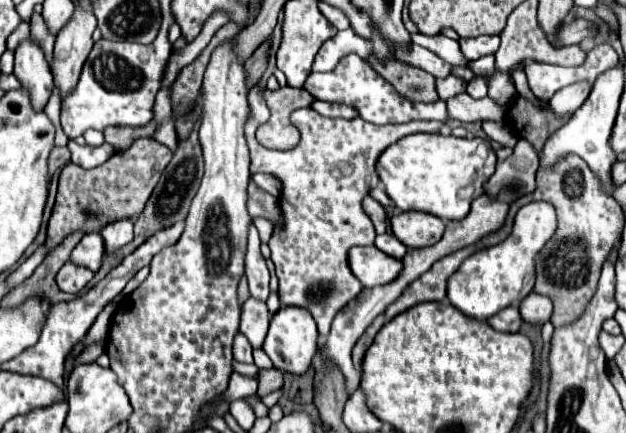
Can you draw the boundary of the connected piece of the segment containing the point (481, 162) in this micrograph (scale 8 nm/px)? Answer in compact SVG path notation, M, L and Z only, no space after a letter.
M414 133L388 147L378 161L378 175L386 193L402 211L424 211L444 221L464 219L472 199L484 193L484 183L496 167L496 153L486 139L458 139L452 135Z

